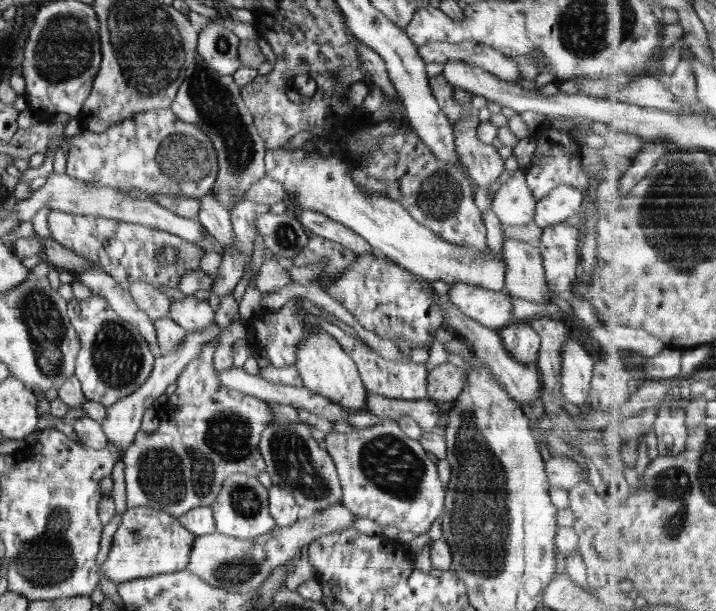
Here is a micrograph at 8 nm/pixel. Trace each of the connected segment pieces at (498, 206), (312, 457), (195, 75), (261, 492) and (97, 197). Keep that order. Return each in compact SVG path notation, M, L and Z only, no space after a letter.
M519 169L506 184L501 184L494 193L492 212L502 224L524 226L533 220L537 198Z
M278 410L272 411L274 421L262 431L262 439L258 445L273 484L288 490L300 507L313 512L340 505L344 494L329 452L320 448L306 424L299 420L289 422Z
M197 54L185 70L170 108L182 122L196 125L212 141L218 154L218 173L211 193L231 210L245 198L247 190L255 182L265 177L265 142L243 101L241 87L232 76L217 73L202 55Z
M241 472L231 474L223 481L222 491L211 505L216 532L248 540L272 531L276 524L268 504L268 491L257 477Z
M52 171L47 174L46 183L36 191L30 192L30 197L25 200L14 199L6 208L4 213L16 214L21 222L30 222L36 212L44 206L50 209L66 211L67 213L89 215L94 218L116 219L127 223L138 223L149 227L150 229L160 229L176 236L184 238L188 242L198 242L205 236L207 228L196 218L189 219L175 212L172 212L168 206L158 204L154 199L137 198L131 200L128 196L116 189L106 186L94 186L89 182L82 182L77 178L72 178L66 173Z

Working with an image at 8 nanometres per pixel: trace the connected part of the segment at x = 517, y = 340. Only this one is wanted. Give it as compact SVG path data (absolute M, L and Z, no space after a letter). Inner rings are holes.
M527 322L515 323L498 331L503 347L518 363L535 365L541 347L540 335Z

